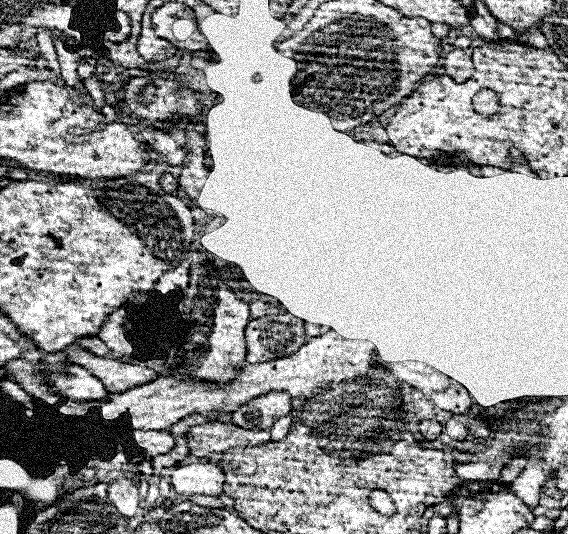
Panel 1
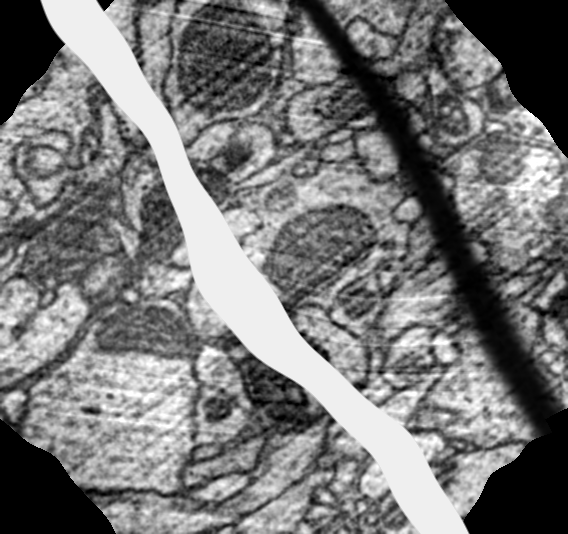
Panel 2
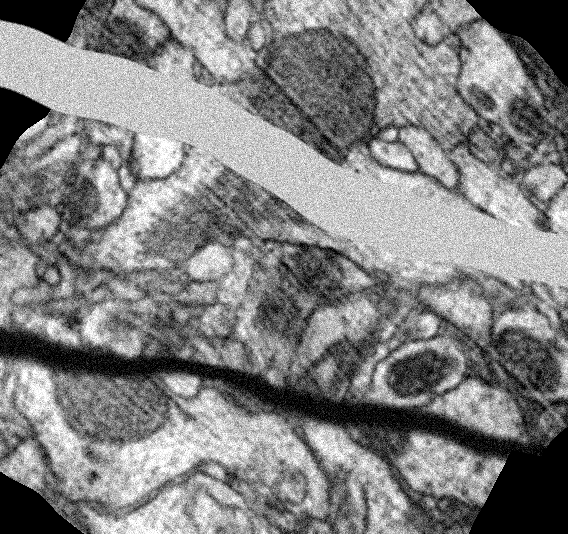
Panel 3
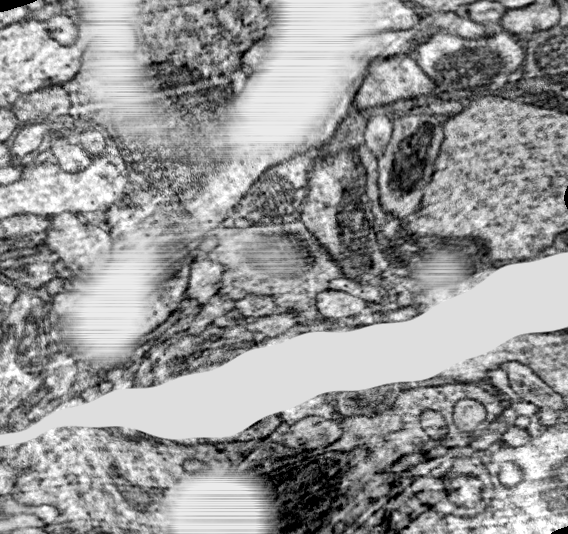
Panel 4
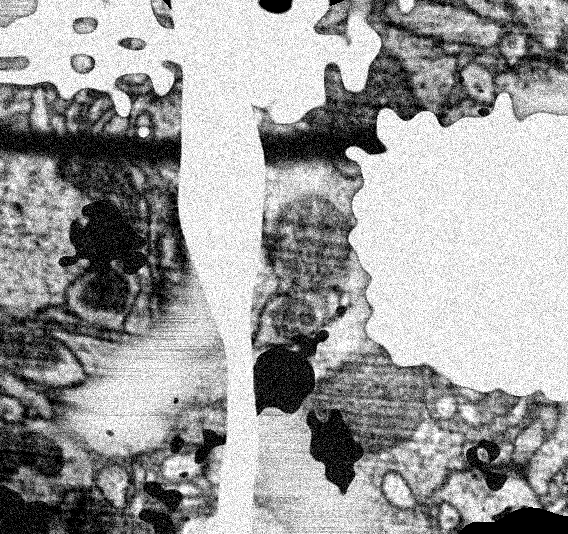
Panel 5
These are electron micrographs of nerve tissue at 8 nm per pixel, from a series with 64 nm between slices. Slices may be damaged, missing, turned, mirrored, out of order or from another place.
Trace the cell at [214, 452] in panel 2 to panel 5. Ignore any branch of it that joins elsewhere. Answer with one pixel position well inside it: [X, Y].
[60, 316]

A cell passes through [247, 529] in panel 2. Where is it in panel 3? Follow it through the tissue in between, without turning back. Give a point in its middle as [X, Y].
[492, 190]

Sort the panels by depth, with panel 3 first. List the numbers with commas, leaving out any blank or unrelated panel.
3, 4, 5, 1, 2

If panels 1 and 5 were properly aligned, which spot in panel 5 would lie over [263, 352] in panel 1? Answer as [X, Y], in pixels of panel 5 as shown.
[277, 336]

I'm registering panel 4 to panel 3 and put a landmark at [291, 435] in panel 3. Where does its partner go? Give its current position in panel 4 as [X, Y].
[431, 388]

